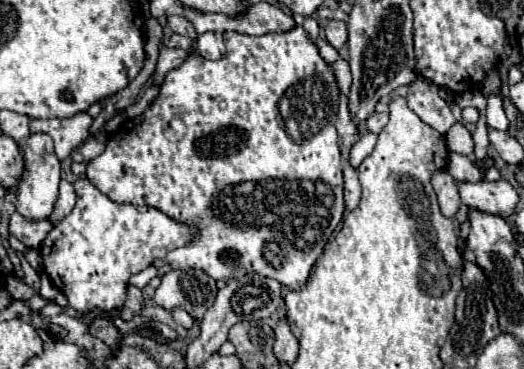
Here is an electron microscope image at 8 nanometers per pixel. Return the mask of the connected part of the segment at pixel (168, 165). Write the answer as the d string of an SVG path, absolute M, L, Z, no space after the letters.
M300 25L286 33L270 33L262 37L250 37L236 31L226 31L224 43L226 43L226 55L218 61L206 61L194 51L190 51L186 61L166 75L164 83L160 85L160 93L152 101L152 105L140 117L126 119L122 127L118 127L118 131L110 135L104 153L94 157L86 165L86 177L98 191L102 191L114 203L134 203L134 205L148 205L160 209L162 213L170 215L174 221L184 223L196 231L194 241L166 255L166 263L172 269L202 269L216 281L218 279L230 281L232 277L240 279L250 273L258 273L262 277L278 281L280 285L298 289L306 283L314 261L322 255L328 237L332 235L332 231L336 229L336 225L344 215L342 165L340 165L342 157L338 149L338 133L334 127L340 91L328 65L318 55L318 47L308 39L306 31Z

